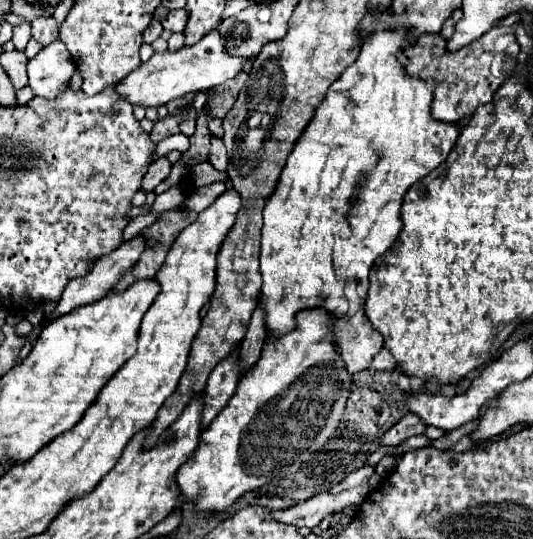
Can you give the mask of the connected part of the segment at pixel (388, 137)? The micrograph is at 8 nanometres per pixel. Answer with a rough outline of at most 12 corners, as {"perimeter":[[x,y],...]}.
{"perimeter":[[370,33],[266,199],[268,335],[334,315],[350,373],[382,339],[344,293],[462,131]]}

